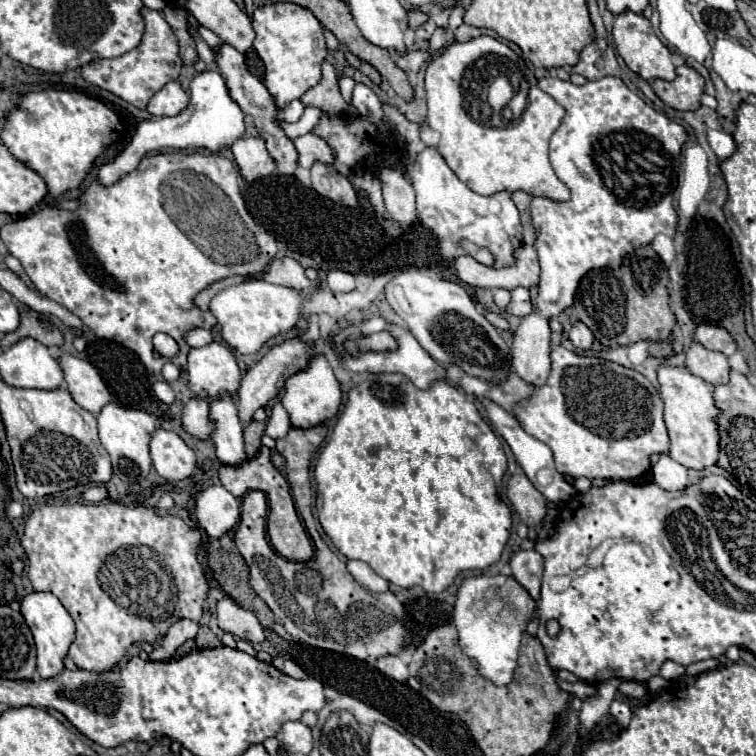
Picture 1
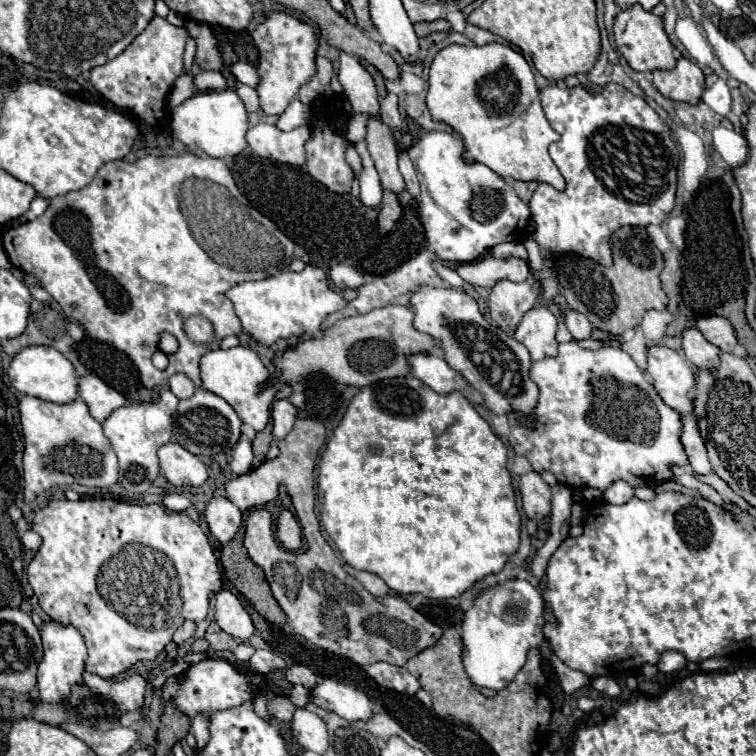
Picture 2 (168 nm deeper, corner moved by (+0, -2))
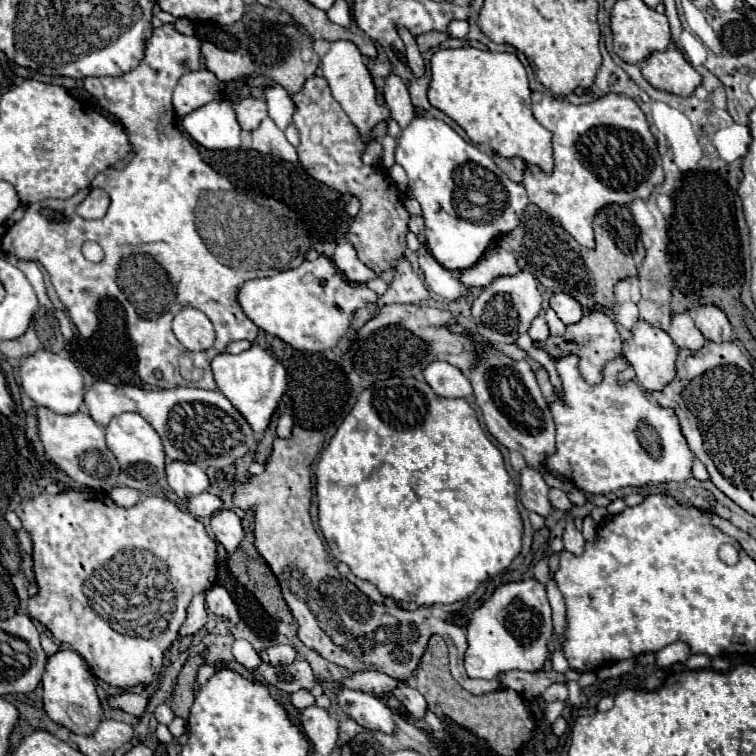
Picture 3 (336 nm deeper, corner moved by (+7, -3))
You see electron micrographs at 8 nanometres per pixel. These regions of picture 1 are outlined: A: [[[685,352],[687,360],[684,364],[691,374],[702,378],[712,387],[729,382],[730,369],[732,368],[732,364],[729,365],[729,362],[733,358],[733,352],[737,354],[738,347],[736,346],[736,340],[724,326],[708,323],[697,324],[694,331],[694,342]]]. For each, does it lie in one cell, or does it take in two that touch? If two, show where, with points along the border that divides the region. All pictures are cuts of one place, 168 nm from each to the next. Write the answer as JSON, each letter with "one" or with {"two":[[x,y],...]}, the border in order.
{"A":{"two":[[694,341],[702,343],[708,349],[720,351],[729,359]]}}

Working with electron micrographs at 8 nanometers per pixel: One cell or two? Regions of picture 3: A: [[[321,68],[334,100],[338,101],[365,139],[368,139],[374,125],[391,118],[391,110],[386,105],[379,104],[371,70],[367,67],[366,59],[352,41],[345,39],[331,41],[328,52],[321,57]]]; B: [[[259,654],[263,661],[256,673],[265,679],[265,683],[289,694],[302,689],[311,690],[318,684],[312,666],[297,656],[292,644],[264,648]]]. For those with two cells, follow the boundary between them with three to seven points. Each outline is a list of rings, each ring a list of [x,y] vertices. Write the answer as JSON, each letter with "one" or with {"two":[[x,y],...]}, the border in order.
{"A":"one","B":{"two":[[298,657],[292,662],[276,665],[263,661]]}}

